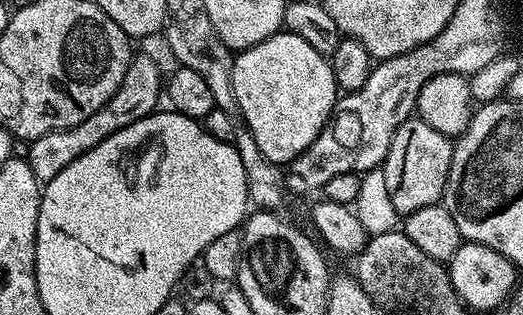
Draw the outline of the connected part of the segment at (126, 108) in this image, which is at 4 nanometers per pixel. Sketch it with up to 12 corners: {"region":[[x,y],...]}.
{"region":[[135,56],[122,85],[76,127],[29,142],[39,183],[155,112],[164,73]]}

